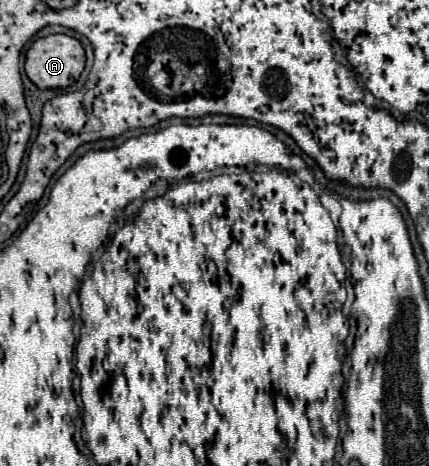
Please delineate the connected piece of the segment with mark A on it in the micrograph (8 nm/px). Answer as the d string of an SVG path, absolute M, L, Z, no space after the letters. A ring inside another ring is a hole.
M56 33L56 35L40 37L30 45L30 49L26 53L24 69L26 69L28 79L38 89L58 89L58 87L72 85L84 71L84 63L86 63L86 55L84 55L82 43L70 35Z

